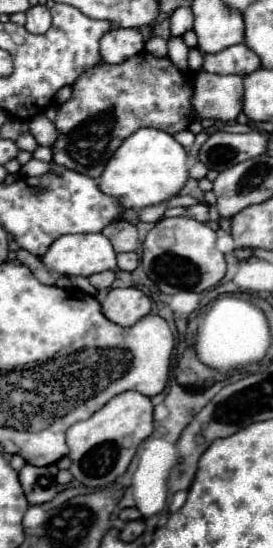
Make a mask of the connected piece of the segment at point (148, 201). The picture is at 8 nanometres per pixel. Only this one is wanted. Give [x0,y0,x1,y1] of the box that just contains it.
[97,128,189,210]

